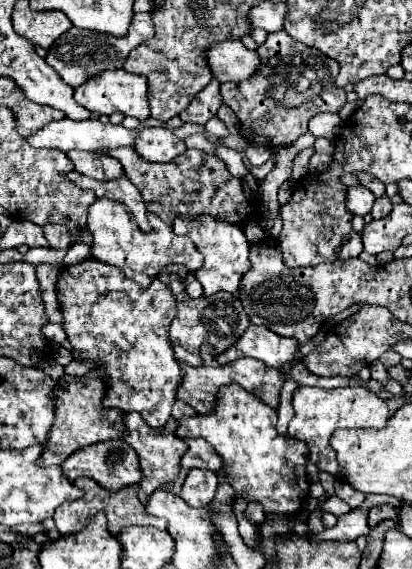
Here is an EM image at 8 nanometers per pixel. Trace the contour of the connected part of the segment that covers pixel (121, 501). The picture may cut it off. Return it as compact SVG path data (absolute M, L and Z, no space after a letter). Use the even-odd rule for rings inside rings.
M79 478L73 482L77 488L81 488L85 494L83 498L75 500L75 502L65 502L61 504L55 514L53 514L53 520L57 524L57 530L61 534L71 534L71 532L77 532L81 530L89 518L93 518L97 512L105 512L107 514L107 520L109 520L109 532L113 536L119 534L121 528L125 526L155 526L159 530L165 530L167 528L167 522L165 518L155 518L155 516L149 516L145 514L145 506L139 502L137 498L137 486L127 486L125 490L119 490L119 492L113 492L113 490L105 490L101 488L97 482L89 480L89 478Z

